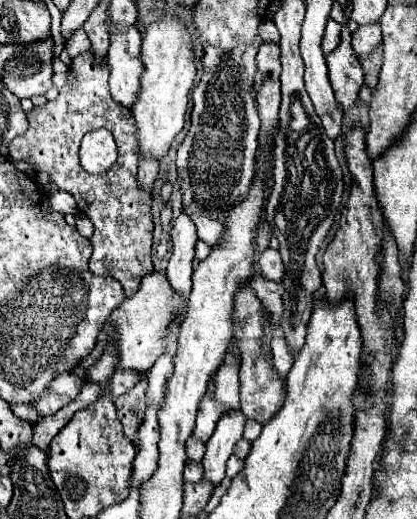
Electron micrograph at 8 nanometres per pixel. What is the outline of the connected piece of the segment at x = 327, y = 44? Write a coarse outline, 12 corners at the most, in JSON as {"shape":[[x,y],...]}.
{"shape":[[328,18],[322,38],[324,54],[340,44],[340,24]]}

